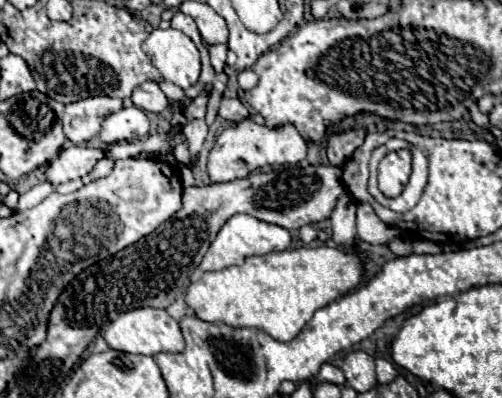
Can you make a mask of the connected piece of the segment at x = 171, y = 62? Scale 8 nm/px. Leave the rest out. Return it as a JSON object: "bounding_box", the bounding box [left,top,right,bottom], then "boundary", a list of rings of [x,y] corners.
{"bounding_box":[144,29,200,89],"boundary":[[[154,29],[144,45],[144,53],[150,63],[162,73],[162,77],[182,89],[198,83],[200,77],[200,53],[188,35],[176,29]]]}

